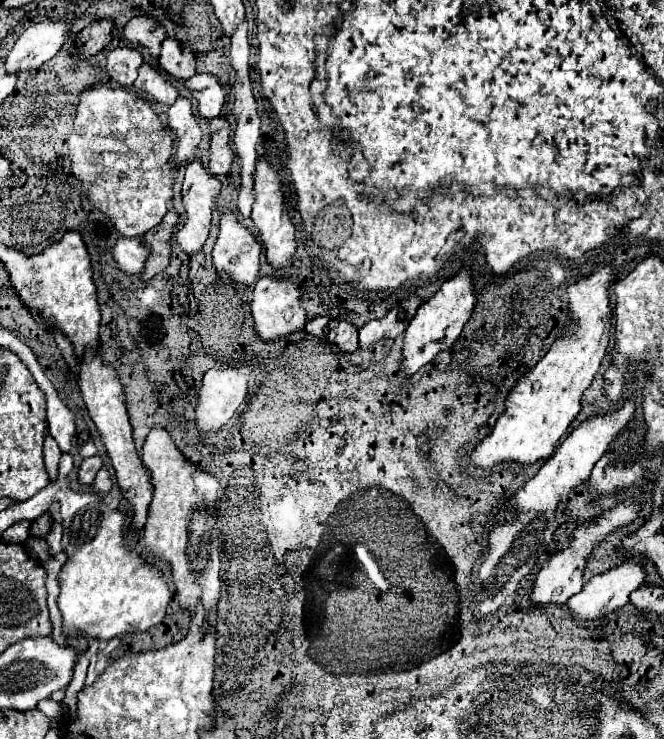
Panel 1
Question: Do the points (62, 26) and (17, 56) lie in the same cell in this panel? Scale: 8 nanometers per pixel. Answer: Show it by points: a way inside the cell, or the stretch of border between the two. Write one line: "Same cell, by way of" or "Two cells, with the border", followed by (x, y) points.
Same cell, by way of (38, 40)

